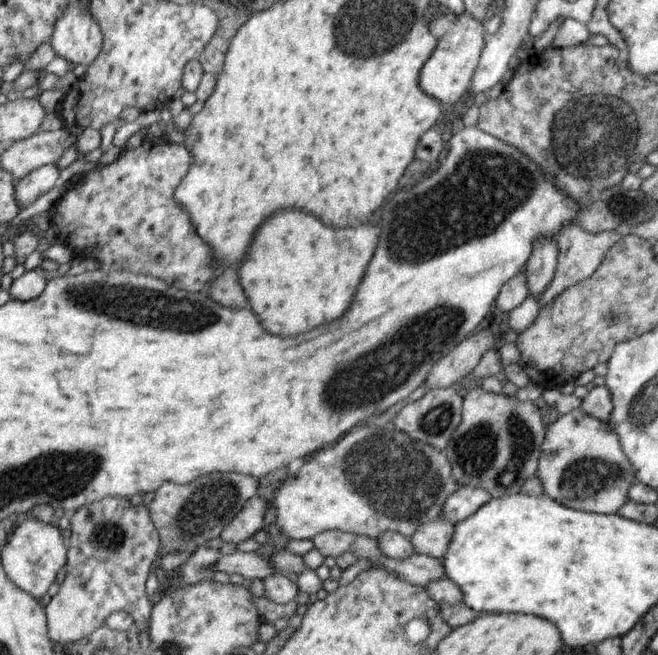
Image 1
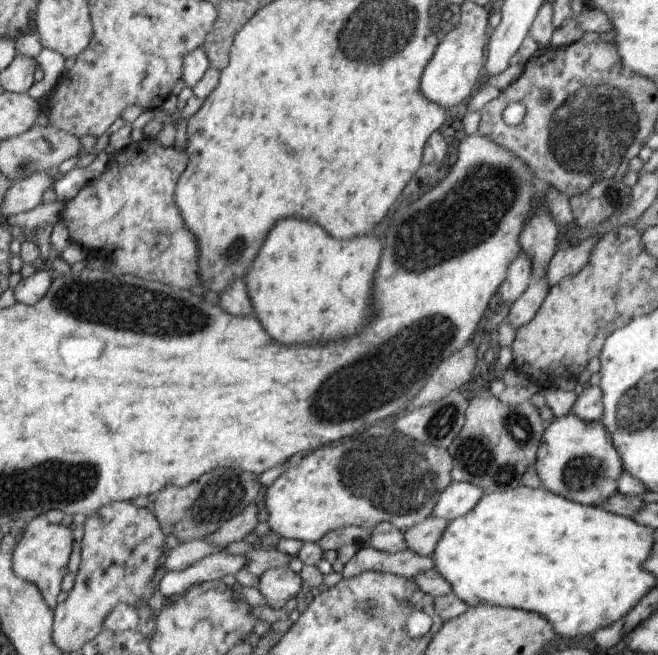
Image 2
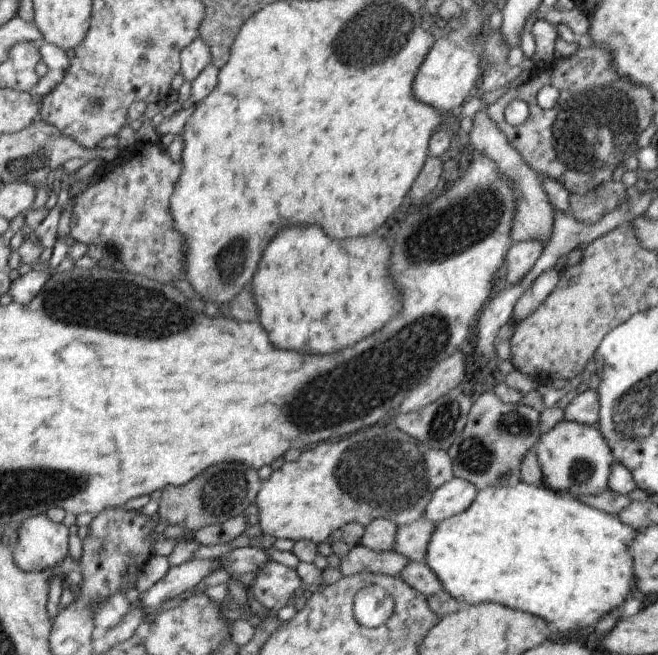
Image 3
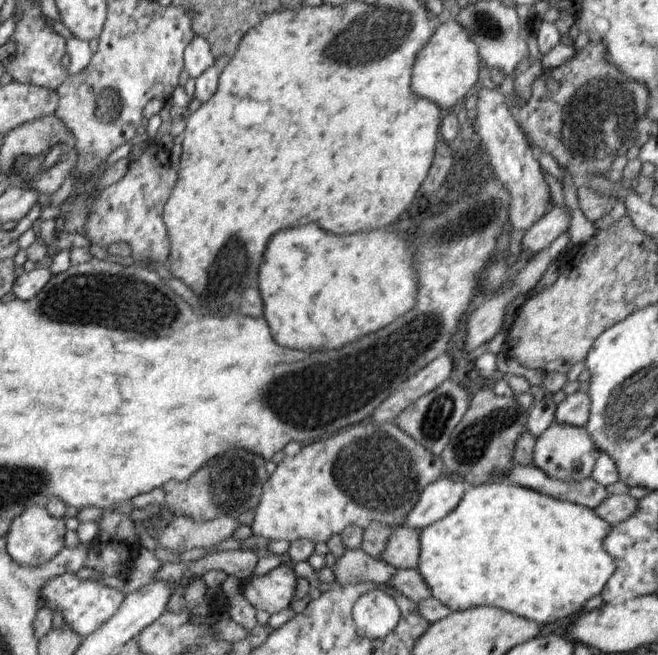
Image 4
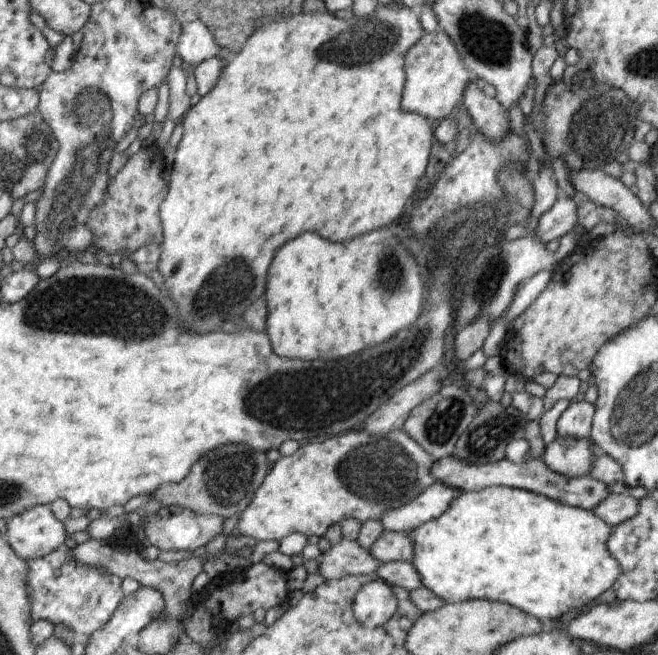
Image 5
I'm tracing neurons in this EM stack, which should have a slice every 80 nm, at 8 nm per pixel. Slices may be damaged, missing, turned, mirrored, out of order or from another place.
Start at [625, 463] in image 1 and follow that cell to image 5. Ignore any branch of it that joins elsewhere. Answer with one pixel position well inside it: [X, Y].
[574, 457]

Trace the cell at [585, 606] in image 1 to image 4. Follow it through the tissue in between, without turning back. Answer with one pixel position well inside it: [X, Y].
[547, 560]

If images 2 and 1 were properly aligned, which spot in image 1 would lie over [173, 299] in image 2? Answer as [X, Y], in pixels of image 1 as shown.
[170, 298]

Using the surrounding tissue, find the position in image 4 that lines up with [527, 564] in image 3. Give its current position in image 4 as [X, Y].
[519, 565]

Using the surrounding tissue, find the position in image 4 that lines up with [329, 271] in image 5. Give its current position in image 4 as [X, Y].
[330, 265]

